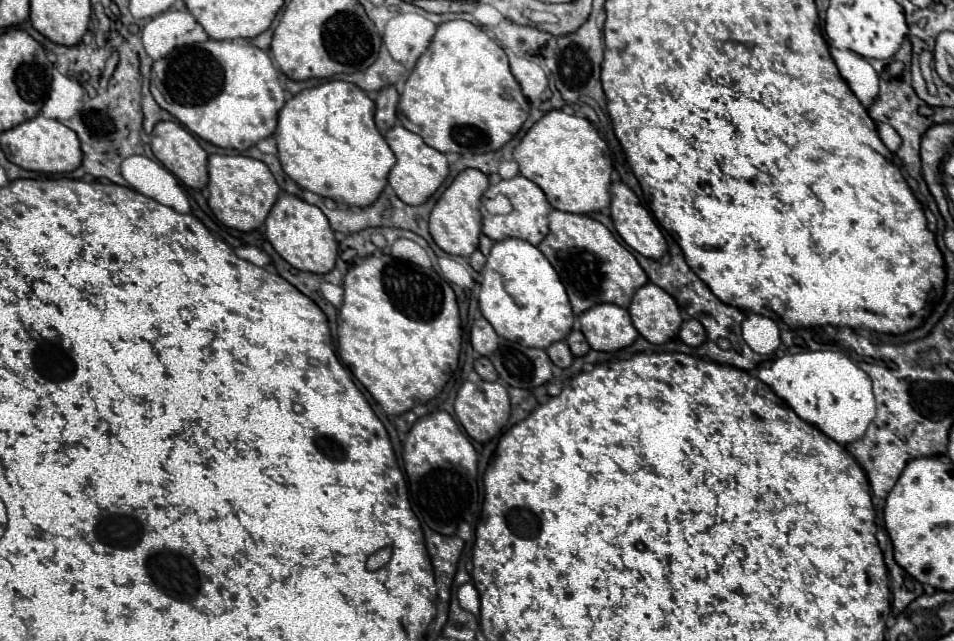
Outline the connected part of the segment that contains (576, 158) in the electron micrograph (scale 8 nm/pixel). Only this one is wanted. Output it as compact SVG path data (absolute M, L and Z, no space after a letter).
M563 110L547 112L523 136L513 150L513 158L519 164L519 172L545 192L553 208L573 214L591 214L609 206L611 152L587 118L565 114Z

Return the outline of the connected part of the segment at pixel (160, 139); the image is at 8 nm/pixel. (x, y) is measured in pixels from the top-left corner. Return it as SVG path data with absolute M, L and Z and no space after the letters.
M157 122L149 136L155 158L189 188L207 186L207 152L179 122Z

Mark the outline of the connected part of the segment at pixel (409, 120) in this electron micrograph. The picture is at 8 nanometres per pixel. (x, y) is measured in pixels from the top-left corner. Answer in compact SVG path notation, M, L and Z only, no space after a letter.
M465 20L443 22L425 54L411 70L405 88L399 98L397 116L409 132L415 132L423 142L439 152L457 152L461 156L485 154L499 150L507 144L523 126L529 116L529 100L523 96L519 82L509 70L509 58L505 50L487 36L487 32Z

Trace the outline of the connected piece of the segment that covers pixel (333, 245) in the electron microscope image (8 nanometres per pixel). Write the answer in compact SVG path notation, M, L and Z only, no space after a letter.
M281 192L275 206L271 208L271 214L265 220L265 234L271 246L285 258L291 266L315 274L327 274L335 266L337 258L337 242L333 236L333 230L329 226L327 216L313 204L307 204L305 200Z

